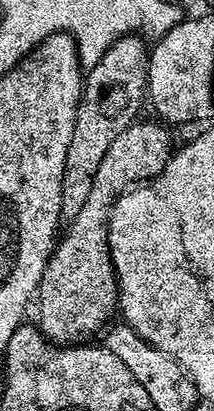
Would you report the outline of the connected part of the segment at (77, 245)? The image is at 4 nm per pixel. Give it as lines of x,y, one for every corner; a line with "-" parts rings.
134,122
127,130
123,130
123,134
119,134
119,138
115,138
115,142
111,142
107,154
103,154
103,162
99,162
99,170
95,170
95,182
91,182
91,194
87,194
83,210
79,210
79,214
68,221
69,229
65,237
63,232
56,241
53,253
49,255
49,261
45,263
39,285
39,327
54,341
84,341
85,332
100,333
114,319
113,312
115,316
118,311
117,274
109,253
110,211
115,201
134,186
144,185
160,176
171,155
170,129
161,122
141,123

